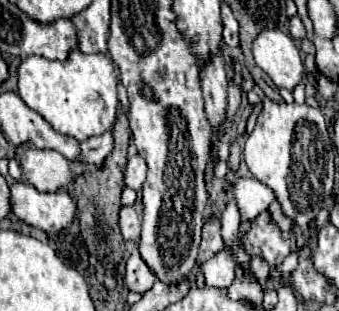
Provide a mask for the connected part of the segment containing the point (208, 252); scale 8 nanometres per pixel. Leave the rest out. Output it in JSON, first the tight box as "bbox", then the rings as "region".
{"bbox":[198,215,222,267],"region":[[[212,215],[210,219],[206,219],[204,227],[202,227],[202,243],[200,243],[200,255],[198,255],[198,267],[212,259],[216,253],[220,253],[222,249],[222,237],[220,237],[220,217]]]}

